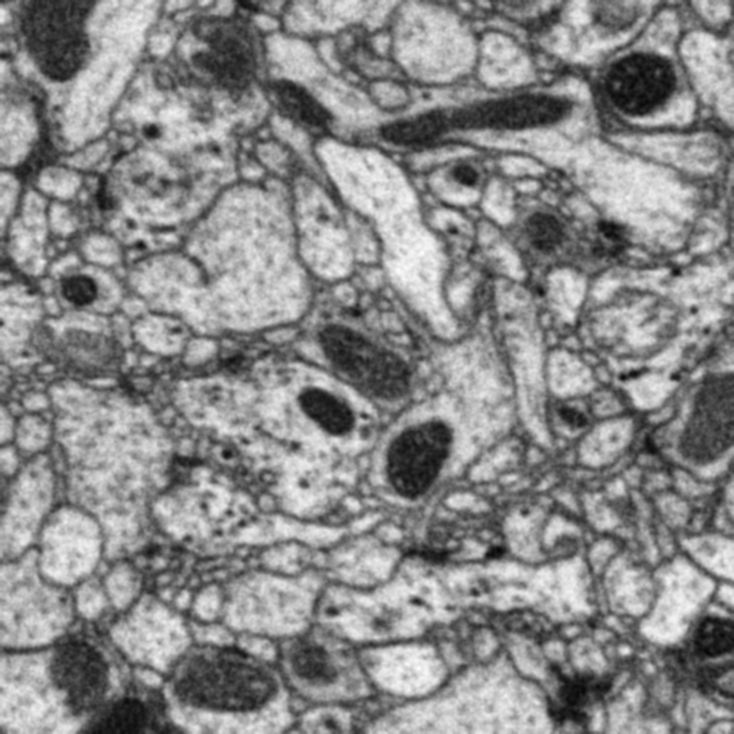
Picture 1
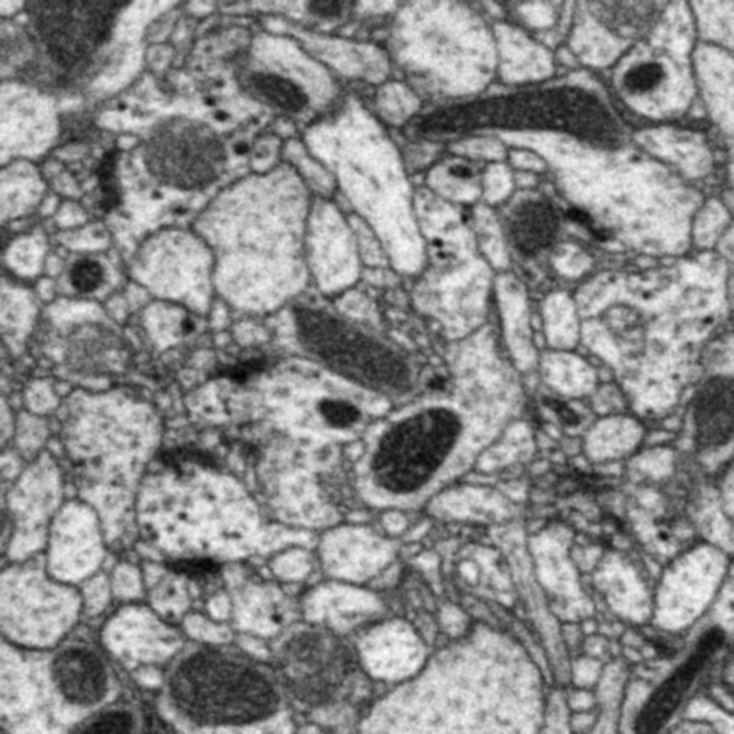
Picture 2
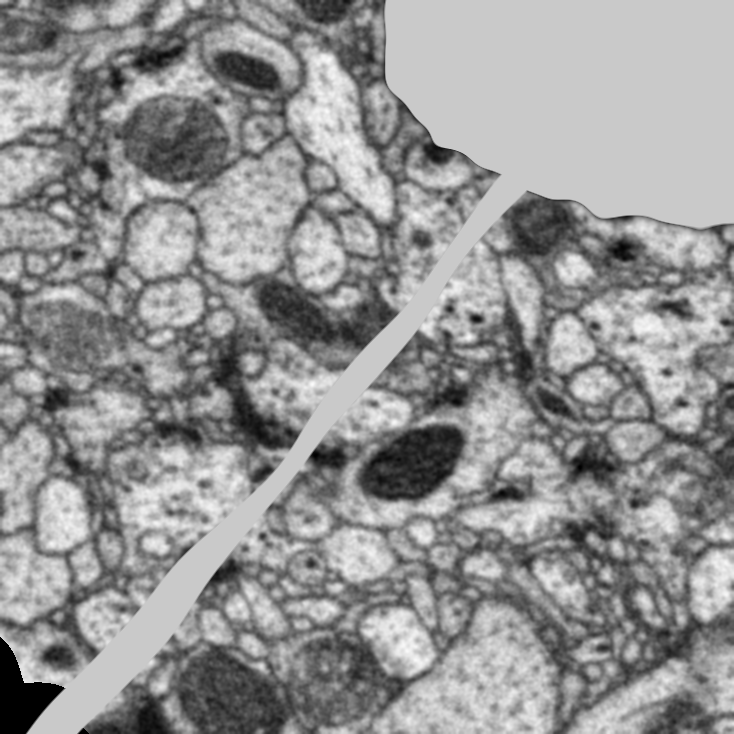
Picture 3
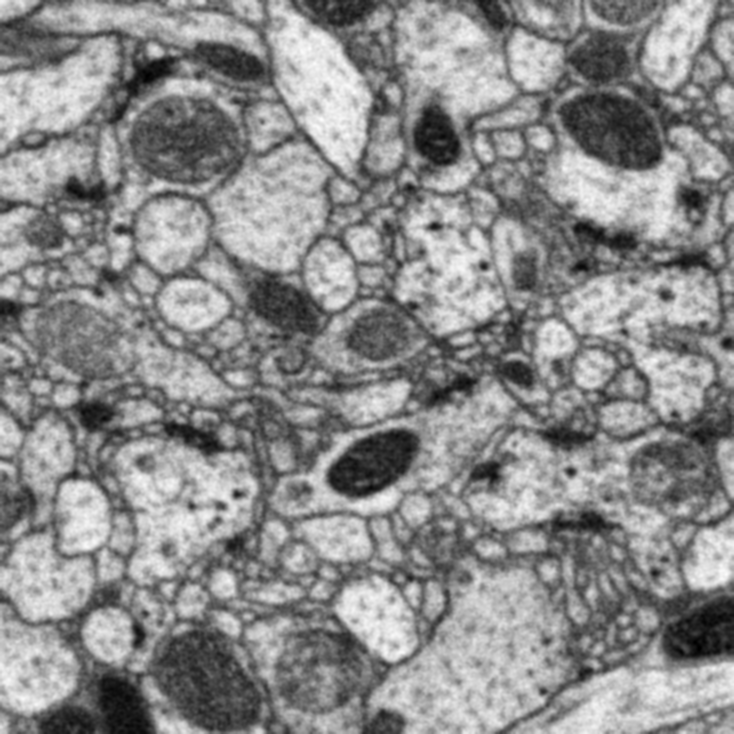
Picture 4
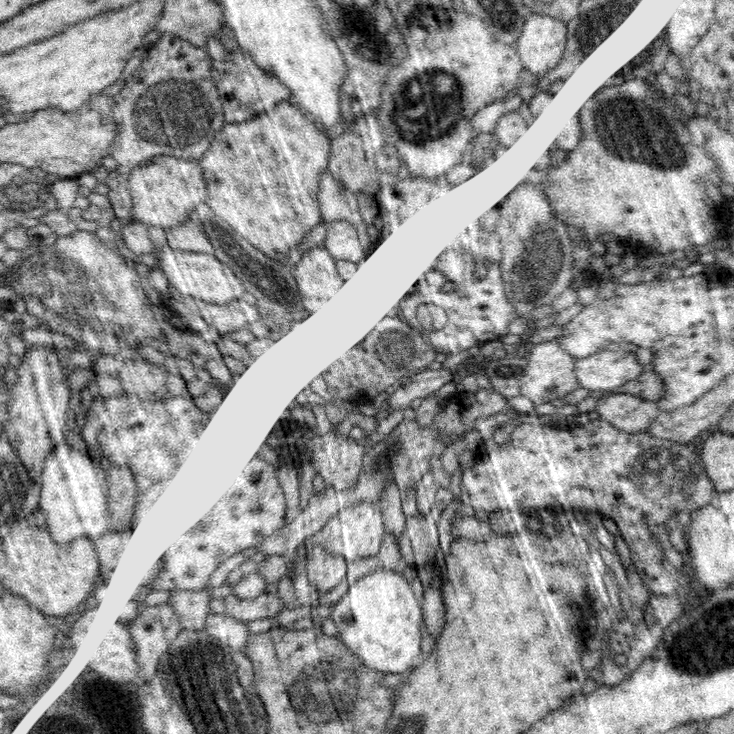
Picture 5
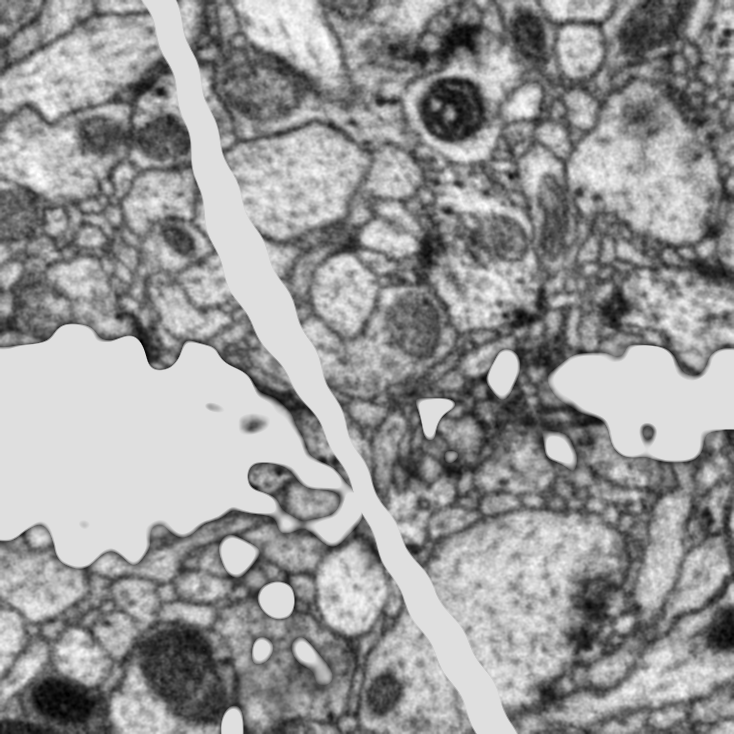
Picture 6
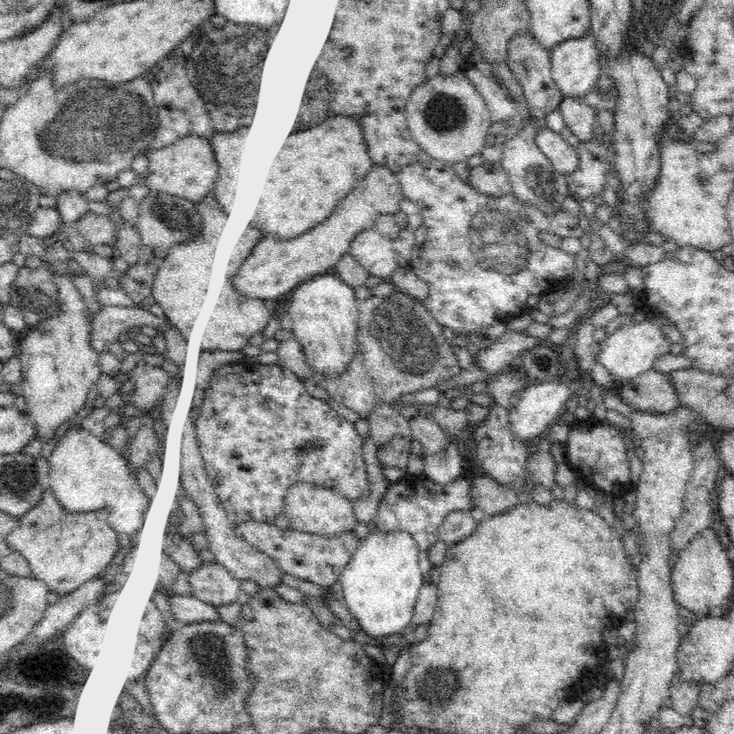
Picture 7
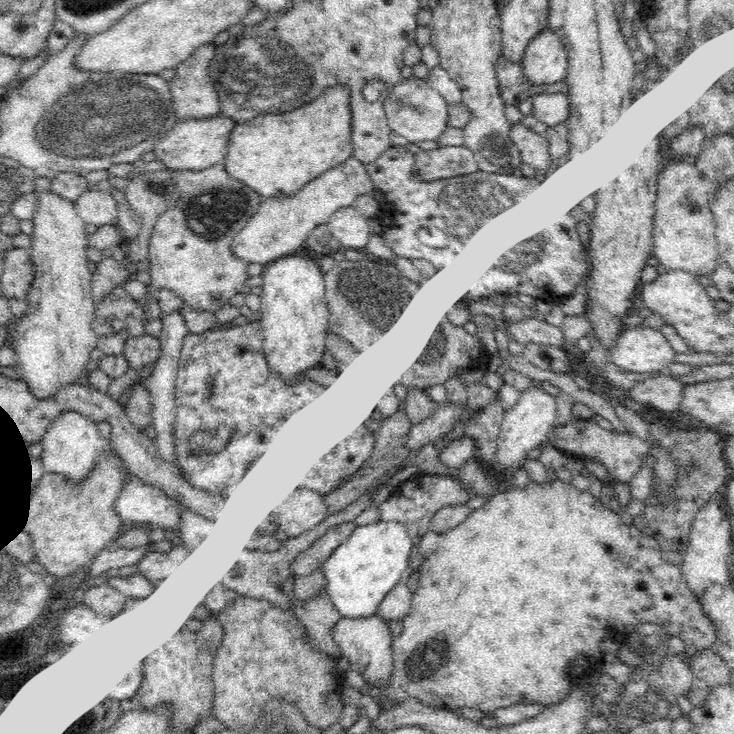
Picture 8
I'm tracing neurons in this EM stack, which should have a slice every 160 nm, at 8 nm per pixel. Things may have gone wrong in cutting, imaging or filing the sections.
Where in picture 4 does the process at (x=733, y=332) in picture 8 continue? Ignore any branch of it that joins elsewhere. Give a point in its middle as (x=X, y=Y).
(x=630, y=307)

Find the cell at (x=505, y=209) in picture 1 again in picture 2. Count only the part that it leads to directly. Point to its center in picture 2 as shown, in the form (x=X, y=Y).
(x=498, y=179)

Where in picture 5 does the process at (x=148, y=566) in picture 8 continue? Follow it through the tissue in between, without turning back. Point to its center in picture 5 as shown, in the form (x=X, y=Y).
(x=265, y=605)

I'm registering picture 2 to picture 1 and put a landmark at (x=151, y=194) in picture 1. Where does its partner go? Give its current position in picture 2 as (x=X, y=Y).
(x=157, y=192)

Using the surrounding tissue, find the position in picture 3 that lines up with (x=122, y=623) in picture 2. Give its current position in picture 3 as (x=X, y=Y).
(x=107, y=611)

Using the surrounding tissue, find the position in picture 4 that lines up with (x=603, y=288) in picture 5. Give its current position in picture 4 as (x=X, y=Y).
(x=584, y=271)

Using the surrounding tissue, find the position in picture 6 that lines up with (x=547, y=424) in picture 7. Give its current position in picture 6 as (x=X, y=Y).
(x=556, y=414)

